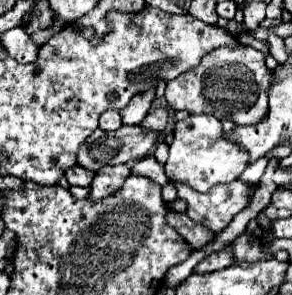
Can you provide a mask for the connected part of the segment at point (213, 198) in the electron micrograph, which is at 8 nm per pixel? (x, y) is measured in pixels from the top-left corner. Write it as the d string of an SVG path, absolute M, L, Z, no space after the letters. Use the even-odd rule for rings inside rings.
M235 179L225 185L215 185L207 193L199 193L187 185L175 185L181 199L187 201L187 215L207 227L211 233L221 233L231 219L245 209L259 183Z

